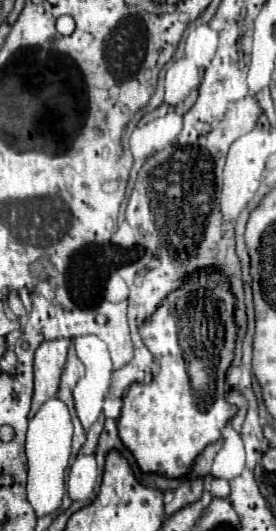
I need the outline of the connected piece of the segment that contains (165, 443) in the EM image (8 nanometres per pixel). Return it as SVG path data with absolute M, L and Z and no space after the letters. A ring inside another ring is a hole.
M207 267L191 275L163 305L141 325L143 343L159 363L159 375L151 383L133 383L123 397L121 417L117 421L123 445L133 453L141 473L157 473L169 479L181 479L193 467L197 455L221 437L221 429L235 415L235 407L225 401L225 371L233 361L237 325L233 321L233 295L221 271Z

